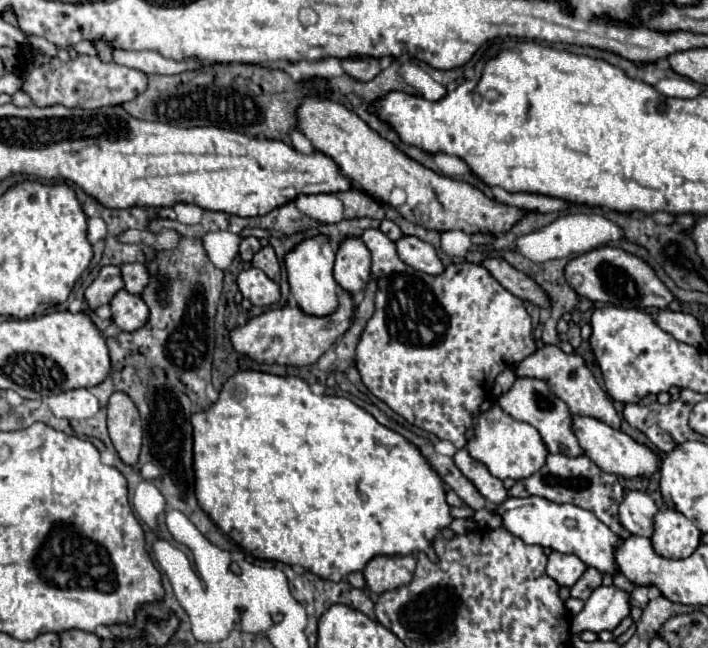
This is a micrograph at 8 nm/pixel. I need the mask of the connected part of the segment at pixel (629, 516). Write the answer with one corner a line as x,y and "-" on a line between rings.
626,492
620,504
620,524
636,536
650,538
654,534
654,516
658,514
656,502
646,492

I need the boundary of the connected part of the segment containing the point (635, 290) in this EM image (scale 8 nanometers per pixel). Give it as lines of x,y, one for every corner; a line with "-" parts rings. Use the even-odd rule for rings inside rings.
602,246
572,258
564,274
572,290
578,296
584,296
592,302
612,304
620,308
660,308
662,310
674,300
666,284
656,276
656,272
642,258
612,246
-
570,276
580,276
580,278
570,278

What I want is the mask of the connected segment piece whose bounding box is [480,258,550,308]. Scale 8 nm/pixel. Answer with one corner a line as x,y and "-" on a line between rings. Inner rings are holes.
486,258
480,262
480,266
484,266
508,292
512,292
520,300
530,300
540,308
548,308
550,302
542,288
526,274
514,270
504,258

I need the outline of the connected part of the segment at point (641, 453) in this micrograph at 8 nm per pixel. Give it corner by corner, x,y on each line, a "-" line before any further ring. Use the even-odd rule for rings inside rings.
572,416
572,430
578,438
580,448
584,450
584,454
602,470
618,474
618,476
626,476
626,478
636,478
636,476
652,476
658,468
660,458
646,446
634,442
630,436
626,436
620,430
610,428
608,424
604,424
602,420
596,420
592,416

